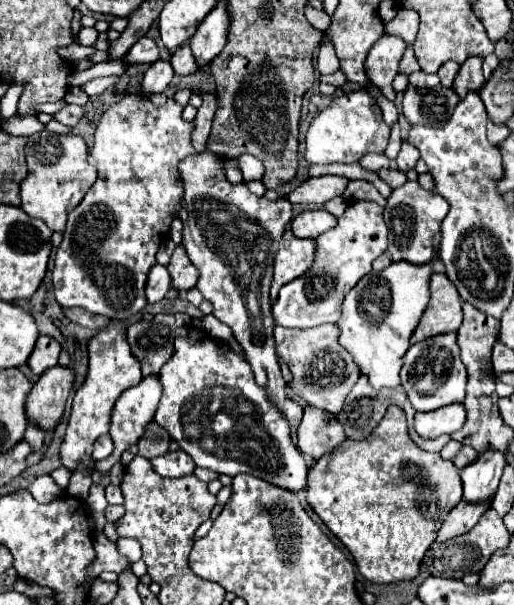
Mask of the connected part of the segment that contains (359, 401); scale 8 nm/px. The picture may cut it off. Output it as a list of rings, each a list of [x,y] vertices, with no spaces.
[[[360,376],[352,392],[346,396],[342,410],[336,414],[336,420],[344,426],[348,438],[366,440],[376,428],[376,424],[380,424],[388,406],[402,408],[412,426],[412,416],[416,414],[416,410],[408,402],[408,396],[402,386],[394,390],[374,390],[368,384],[368,378]]]

